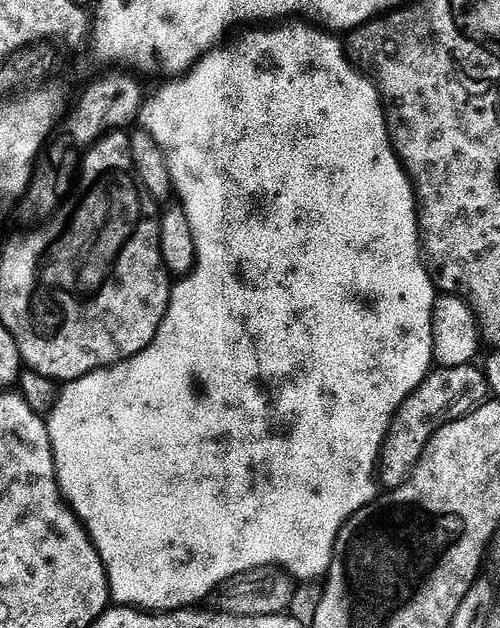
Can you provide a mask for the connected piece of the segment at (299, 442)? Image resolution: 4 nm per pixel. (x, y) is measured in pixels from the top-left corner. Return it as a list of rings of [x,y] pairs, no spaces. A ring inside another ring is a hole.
[[[293,22],[290,26],[277,26],[274,30],[253,30],[250,34],[235,39],[230,46],[218,45],[197,62],[188,73],[178,77],[181,78],[178,82],[167,83],[153,99],[150,97],[140,109],[140,125],[147,132],[151,132],[151,136],[155,136],[155,140],[161,145],[161,151],[165,153],[165,159],[167,160],[172,189],[175,194],[177,190],[178,196],[181,197],[180,205],[187,212],[187,220],[191,220],[191,232],[195,236],[197,262],[194,263],[192,270],[178,281],[181,283],[176,283],[173,286],[173,295],[169,301],[167,316],[163,320],[159,332],[155,332],[155,340],[151,343],[151,348],[147,348],[147,352],[139,352],[128,362],[119,362],[116,366],[109,366],[106,369],[91,372],[87,378],[64,383],[62,390],[65,391],[58,396],[53,411],[47,414],[47,425],[51,436],[51,444],[53,445],[55,464],[57,465],[57,483],[61,489],[61,494],[65,497],[69,507],[72,508],[73,513],[77,515],[77,519],[85,525],[85,531],[89,533],[89,539],[95,544],[109,577],[109,593],[112,601],[117,606],[140,608],[146,612],[188,610],[204,603],[211,588],[223,584],[229,578],[256,572],[262,568],[274,568],[273,566],[282,566],[286,570],[286,572],[284,571],[286,575],[294,574],[295,577],[302,578],[305,582],[311,581],[312,578],[324,579],[328,575],[329,565],[333,563],[333,549],[343,527],[356,514],[362,513],[366,508],[374,505],[372,502],[377,498],[377,486],[379,487],[381,454],[386,439],[393,429],[393,421],[397,417],[398,410],[434,369],[433,308],[437,305],[439,291],[435,285],[430,267],[423,261],[419,203],[415,187],[401,159],[397,157],[381,91],[370,79],[368,82],[364,78],[366,75],[356,65],[353,67],[349,63],[350,55],[347,50],[347,55],[345,55],[345,50],[341,47],[340,40],[337,39],[340,37],[336,33],[321,30],[316,30],[313,26],[304,26],[301,22]],[[155,344],[159,344],[171,358],[175,358],[177,364],[183,364],[185,368],[189,368],[191,372],[197,372],[197,374],[213,374],[213,380],[221,382],[221,414],[213,414],[213,422],[205,422],[205,430],[189,430],[189,422],[181,422],[181,414],[173,414],[173,382],[157,366]]]

